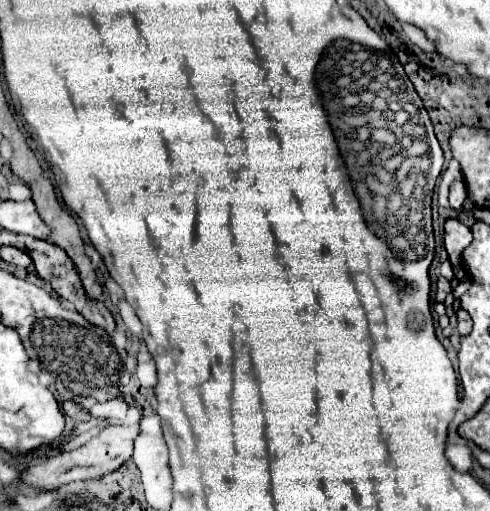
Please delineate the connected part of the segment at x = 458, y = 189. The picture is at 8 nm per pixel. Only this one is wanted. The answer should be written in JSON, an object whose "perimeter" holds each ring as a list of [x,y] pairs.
{"perimeter":[[[454,180],[454,182],[450,184],[450,206],[452,206],[452,208],[462,208],[466,196],[468,196],[468,194],[466,194],[464,182],[462,182],[462,180]]]}

